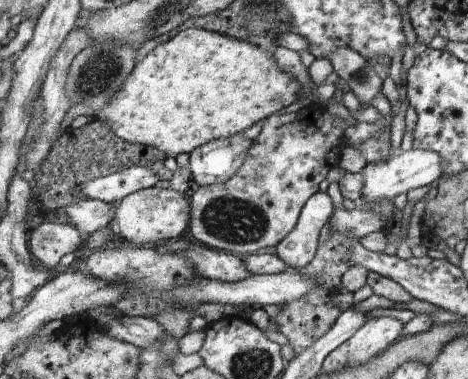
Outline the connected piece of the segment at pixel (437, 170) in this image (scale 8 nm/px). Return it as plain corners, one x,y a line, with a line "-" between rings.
396,149
393,156
386,162
368,163
361,171
365,177
365,189
362,199
365,201
381,201
381,199
395,199
401,193
409,193
417,187
427,187
433,181
439,181
443,175
443,159
435,151
417,149
408,151

